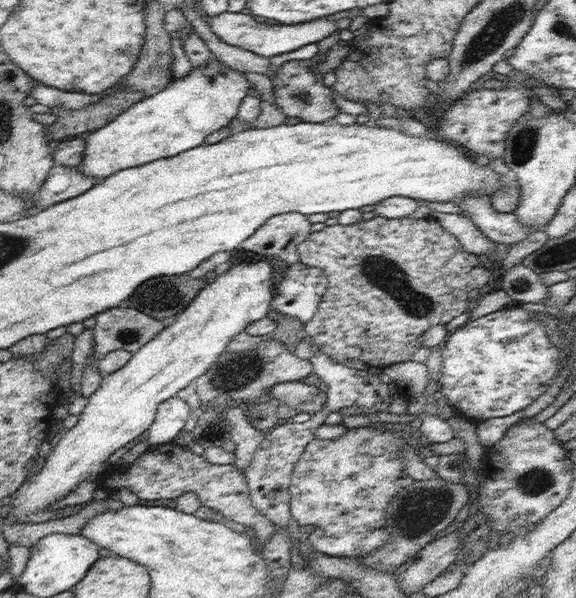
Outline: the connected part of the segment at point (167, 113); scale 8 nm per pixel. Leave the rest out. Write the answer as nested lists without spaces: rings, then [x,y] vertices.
[[[213,56],[207,64],[193,66],[185,77],[173,78],[165,90],[145,96],[118,114],[113,122],[90,132],[79,170],[99,182],[117,171],[175,157],[195,148],[212,132],[230,124],[238,114],[241,101],[249,95],[250,86],[243,72]]]

